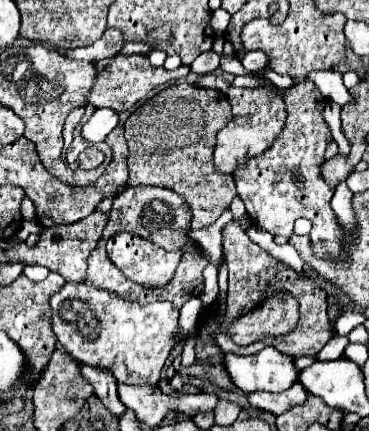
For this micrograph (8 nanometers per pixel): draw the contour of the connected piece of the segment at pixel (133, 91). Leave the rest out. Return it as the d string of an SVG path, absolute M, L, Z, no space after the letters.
M122 54L98 62L96 70L98 70L98 76L96 76L96 84L94 84L92 94L90 94L90 104L96 106L96 108L114 108L114 112L118 112L118 114L128 110L130 106L134 106L152 88L156 88L160 84L166 84L166 82L186 78L190 74L188 66L180 66L178 70L168 72L164 68L150 66L146 56L122 56Z

